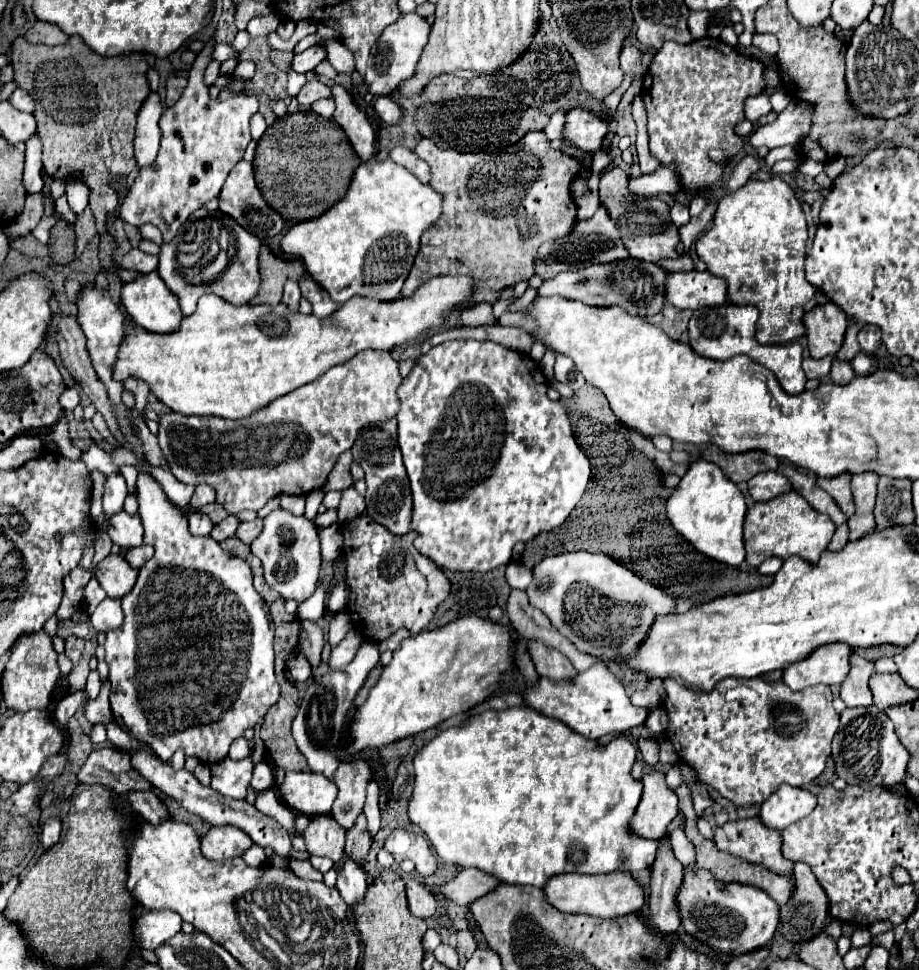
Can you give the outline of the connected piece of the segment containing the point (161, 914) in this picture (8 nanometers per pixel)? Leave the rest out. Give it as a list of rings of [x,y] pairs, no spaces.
[[[151,910],[133,920],[135,944],[147,950],[161,946],[181,930],[181,916],[173,910]]]

